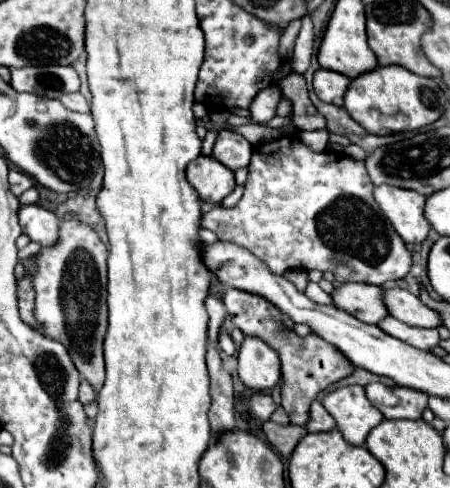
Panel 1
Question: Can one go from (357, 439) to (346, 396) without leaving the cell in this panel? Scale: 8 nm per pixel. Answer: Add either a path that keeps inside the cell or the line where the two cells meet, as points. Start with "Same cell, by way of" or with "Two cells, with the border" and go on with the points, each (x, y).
Same cell, by way of (345, 425)

